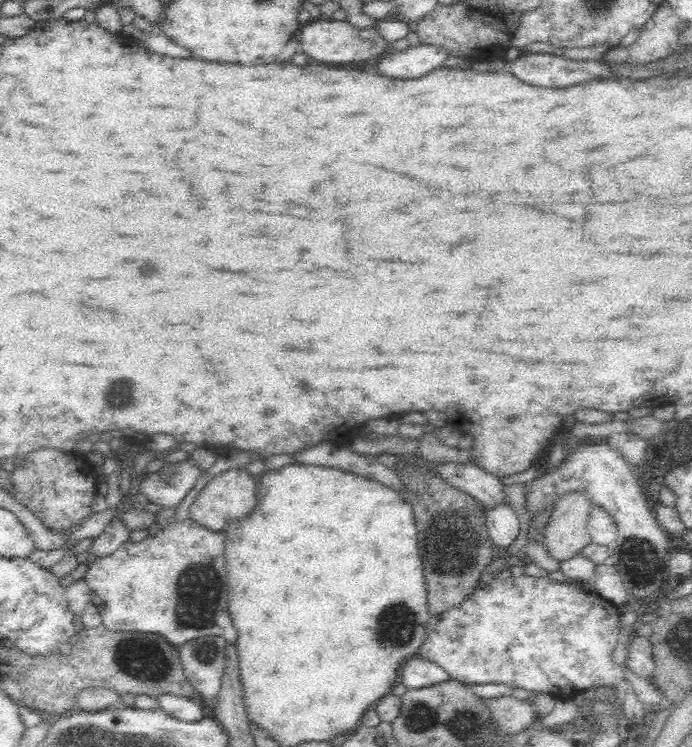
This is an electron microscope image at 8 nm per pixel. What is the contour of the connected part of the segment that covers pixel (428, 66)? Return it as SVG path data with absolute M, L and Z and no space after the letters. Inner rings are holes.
M420 43L402 51L390 51L377 64L378 73L396 78L420 78L435 68L442 67L452 52L439 44Z

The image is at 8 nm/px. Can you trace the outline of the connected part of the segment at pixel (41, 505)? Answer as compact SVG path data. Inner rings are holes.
M38 448L28 452L16 470L9 472L10 488L4 491L14 501L34 513L50 531L62 539L70 538L80 523L93 513L92 502L99 492L100 469L91 465L85 454L72 449Z

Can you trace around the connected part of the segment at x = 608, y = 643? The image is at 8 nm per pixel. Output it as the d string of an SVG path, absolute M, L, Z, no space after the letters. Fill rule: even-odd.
M495 574L484 578L483 583L480 583L472 592L467 594L467 598L458 605L452 606L449 610L444 610L440 613L432 613L431 620L427 625L426 642L422 644L418 656L425 660L431 660L438 664L444 670L452 675L452 679L457 683L466 684L506 684L512 689L526 689L531 694L534 693L550 693L558 698L569 698L575 692L583 692L588 688L602 688L603 686L617 686L615 705L621 709L626 723L642 724L646 722L646 711L644 704L634 697L631 687L627 684L626 678L621 672L621 668L616 665L612 659L614 650L617 647L620 638L618 632L618 606L610 600L604 599L598 592L589 592L581 590L580 587L570 583L560 583L548 577L534 577L528 575Z

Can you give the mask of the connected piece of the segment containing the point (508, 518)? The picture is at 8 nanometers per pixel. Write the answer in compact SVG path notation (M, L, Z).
M500 505L489 510L487 528L498 547L510 548L520 536L521 522L510 507Z

